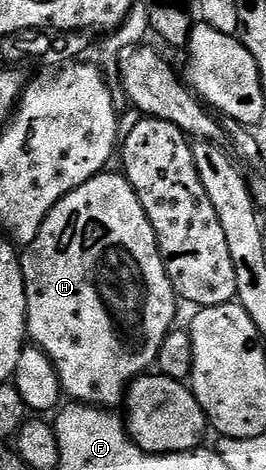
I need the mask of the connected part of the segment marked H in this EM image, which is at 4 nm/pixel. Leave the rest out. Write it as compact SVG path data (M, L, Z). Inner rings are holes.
M104 172L95 178L90 178L85 184L81 184L81 188L65 195L49 212L45 224L41 224L41 232L37 232L37 240L33 240L33 244L26 246L21 254L25 300L27 301L27 333L30 341L43 350L47 359L54 364L62 393L66 397L67 394L71 397L68 399L84 406L100 408L115 408L118 402L120 405L124 401L127 387L155 366L155 357L159 355L161 340L165 340L165 336L176 325L177 295L165 272L165 264L159 251L157 236L153 232L153 224L149 216L145 216L145 208L141 208L141 200L135 189L128 184L127 179L122 173L111 173Z

